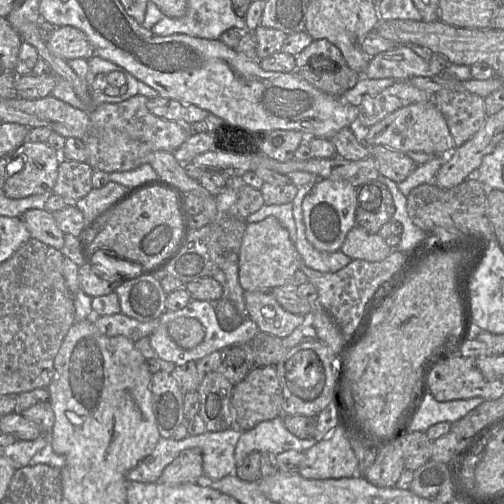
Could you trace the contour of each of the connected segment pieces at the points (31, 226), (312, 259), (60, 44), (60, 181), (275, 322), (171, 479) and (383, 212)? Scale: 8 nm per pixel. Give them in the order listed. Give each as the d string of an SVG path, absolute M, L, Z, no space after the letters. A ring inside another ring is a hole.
M30 209L21 216L30 232L37 239L57 250L64 246L64 233L56 225L53 213L44 209Z
M306 184L298 188L298 192L292 202L293 216L296 224L295 247L306 266L321 272L333 273L348 265L351 258L342 251L323 252L317 250L307 239L303 221L302 203L305 196L311 191L314 184Z
M69 25L56 27L46 44L52 54L67 60L88 60L94 55L93 47L85 34Z
M62 159L58 166L58 177L52 193L75 203L86 196L92 187L93 168L87 162Z
M272 290L247 291L244 300L246 313L257 324L259 331L283 339L307 322L307 317L284 310Z
M200 448L183 450L162 472L157 482L167 485L197 484L203 475Z
M370 180L355 187L356 225L370 234L377 234L381 227L391 221L395 212L395 204L388 187L379 180Z

